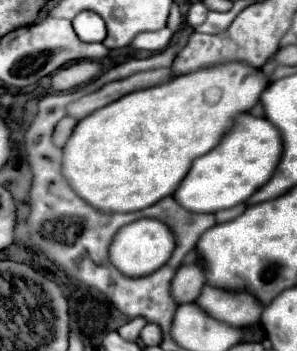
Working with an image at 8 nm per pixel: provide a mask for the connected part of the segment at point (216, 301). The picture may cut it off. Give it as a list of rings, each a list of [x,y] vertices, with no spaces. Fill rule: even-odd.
[[[210,286],[202,288],[202,294],[194,304],[202,308],[210,318],[234,328],[256,324],[262,314],[262,308],[258,308],[258,300],[254,300],[254,296],[230,296],[228,292],[218,292]]]

